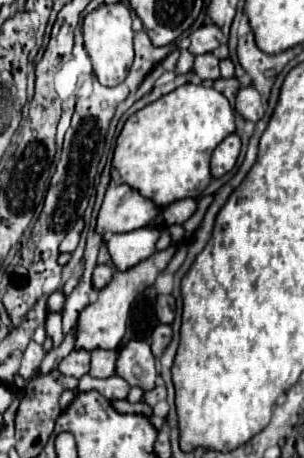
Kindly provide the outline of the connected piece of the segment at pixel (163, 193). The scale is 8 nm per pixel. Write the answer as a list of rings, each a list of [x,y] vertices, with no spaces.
[[[184,84],[126,120],[116,140],[112,182],[136,188],[160,208],[182,198],[198,198],[212,180],[212,150],[234,130],[234,110],[218,90],[204,84]]]

